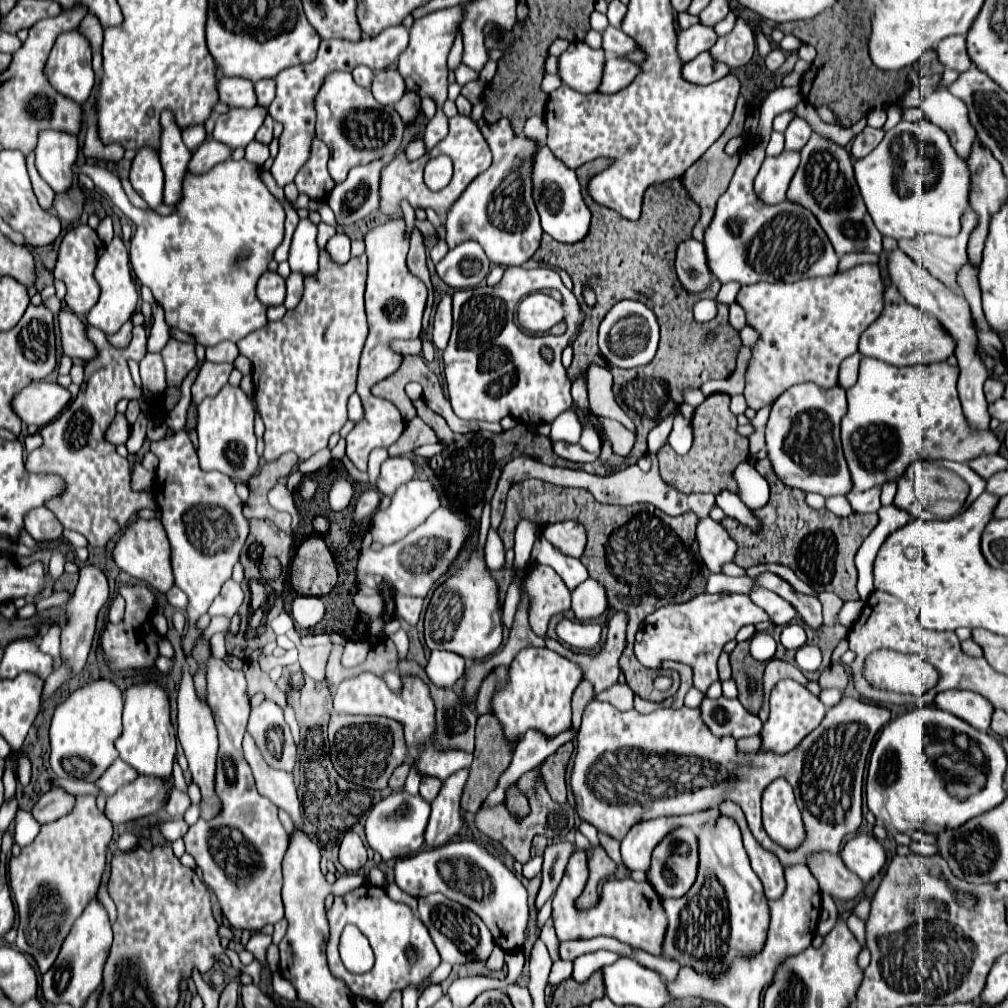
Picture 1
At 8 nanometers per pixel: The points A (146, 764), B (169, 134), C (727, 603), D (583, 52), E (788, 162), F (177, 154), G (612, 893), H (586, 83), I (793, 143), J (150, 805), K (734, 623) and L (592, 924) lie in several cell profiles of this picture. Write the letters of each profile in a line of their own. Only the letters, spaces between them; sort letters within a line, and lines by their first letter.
A
B F
C K
D H
E
G L
I
J

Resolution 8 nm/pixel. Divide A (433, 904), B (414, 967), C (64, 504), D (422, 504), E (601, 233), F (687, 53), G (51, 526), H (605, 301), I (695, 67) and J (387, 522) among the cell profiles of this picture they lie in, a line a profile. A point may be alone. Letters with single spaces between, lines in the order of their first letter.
A
B
C
D J
E H
F
G
I

